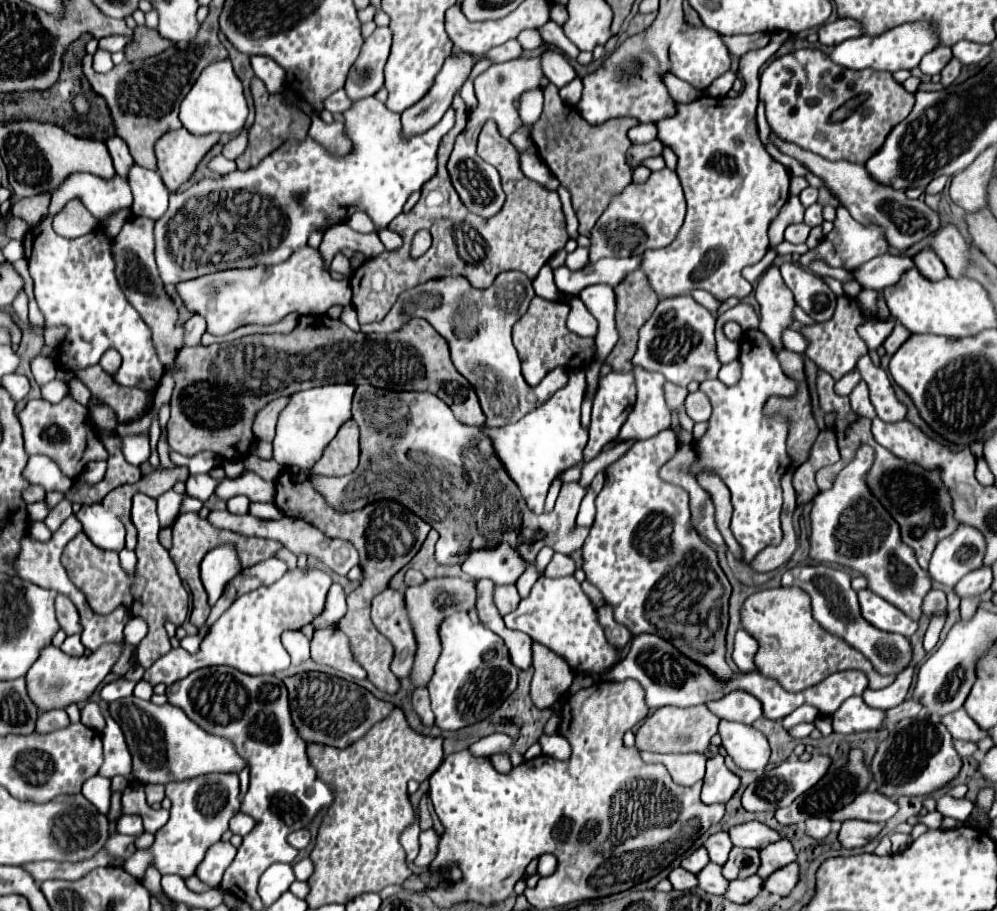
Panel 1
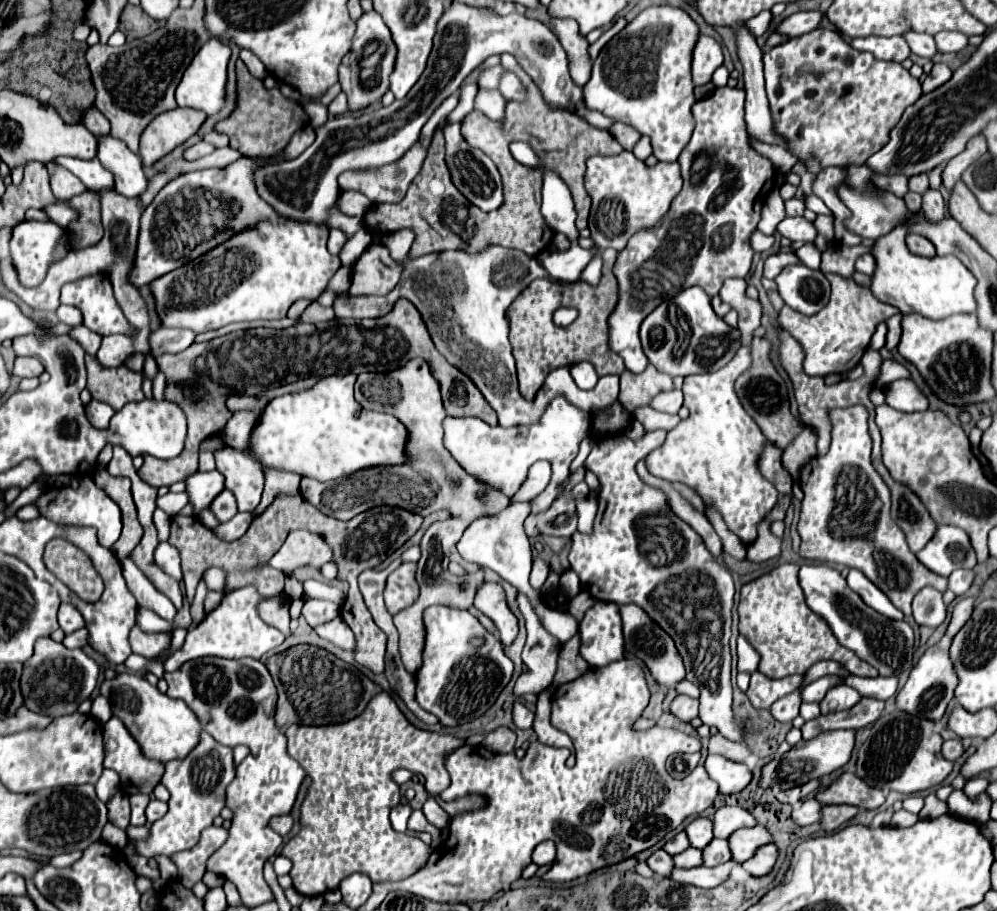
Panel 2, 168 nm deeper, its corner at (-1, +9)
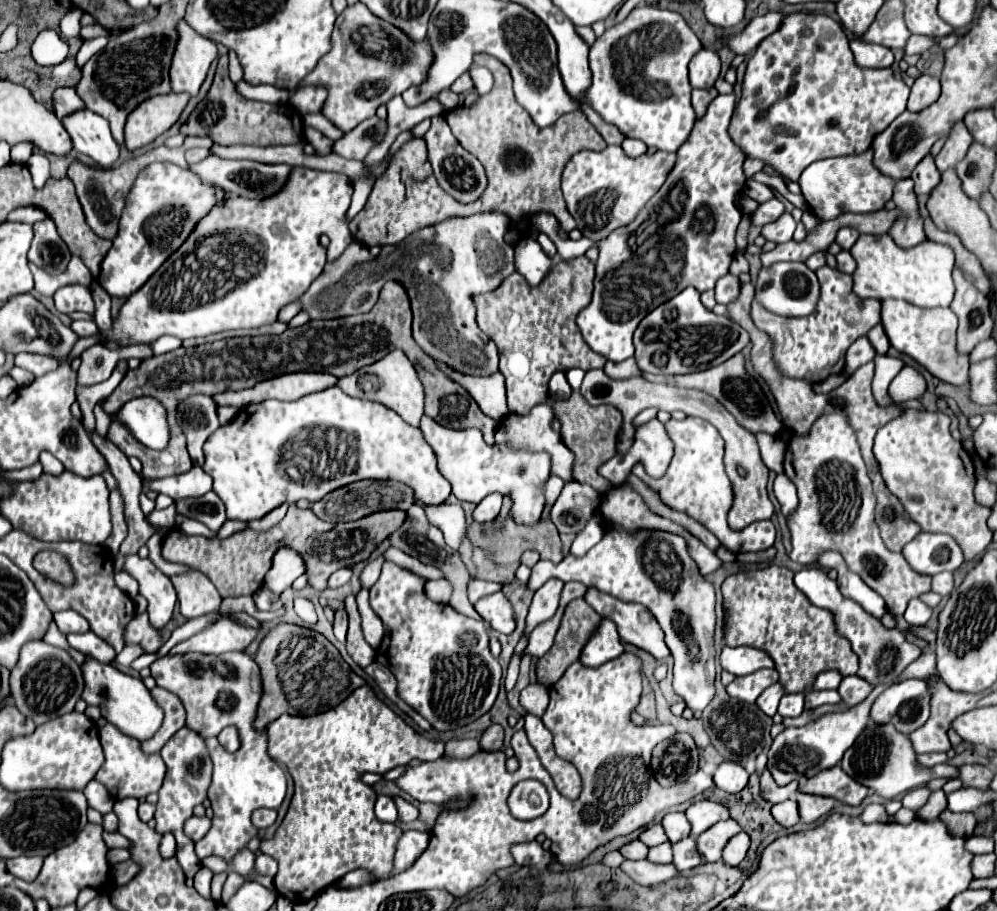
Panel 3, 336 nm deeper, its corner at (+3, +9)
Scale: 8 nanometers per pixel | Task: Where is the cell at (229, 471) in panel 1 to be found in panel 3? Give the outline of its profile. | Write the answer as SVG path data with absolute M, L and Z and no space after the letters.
M338 385L318 393L304 395L302 399L290 401L290 403L270 399L270 401L242 407L228 425L218 427L206 439L204 457L206 461L202 469L214 479L214 493L226 505L226 517L232 521L262 519L266 513L280 507L282 503L292 505L298 499L320 501L326 493L362 479L390 479L390 481L404 483L414 491L414 497L422 499L428 505L440 505L452 493L450 483L438 473L436 455L430 449L430 445L424 441L420 429L410 427L392 409L376 401L364 401L364 399L346 395Z

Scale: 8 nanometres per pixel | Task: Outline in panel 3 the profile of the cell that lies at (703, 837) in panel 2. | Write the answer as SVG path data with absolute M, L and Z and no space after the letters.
M678 811L666 813L662 817L662 827L664 827L666 837L668 837L670 843L676 843L676 841L680 841L680 839L684 839L684 837L690 835L690 823L688 823L688 819L686 819L684 813L678 813Z

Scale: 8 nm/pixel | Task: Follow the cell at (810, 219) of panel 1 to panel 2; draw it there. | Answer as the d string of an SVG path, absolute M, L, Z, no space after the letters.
M794 197L794 199L786 201L786 215L788 217L800 217L800 215L804 215L804 211L806 211L806 205L802 199Z

